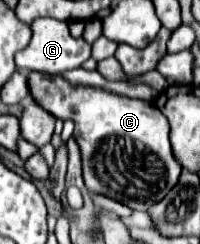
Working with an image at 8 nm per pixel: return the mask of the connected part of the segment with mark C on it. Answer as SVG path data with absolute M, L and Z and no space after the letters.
M38 72L28 74L28 90L34 102L40 104L46 112L50 112L60 120L74 122L74 138L80 146L82 176L88 192L104 194L108 198L126 204L132 210L138 210L142 206L160 202L170 192L170 188L178 182L182 168L180 164L176 164L176 158L172 156L172 148L168 140L168 120L152 102L128 98L98 86L70 84L64 76L44 76Z

